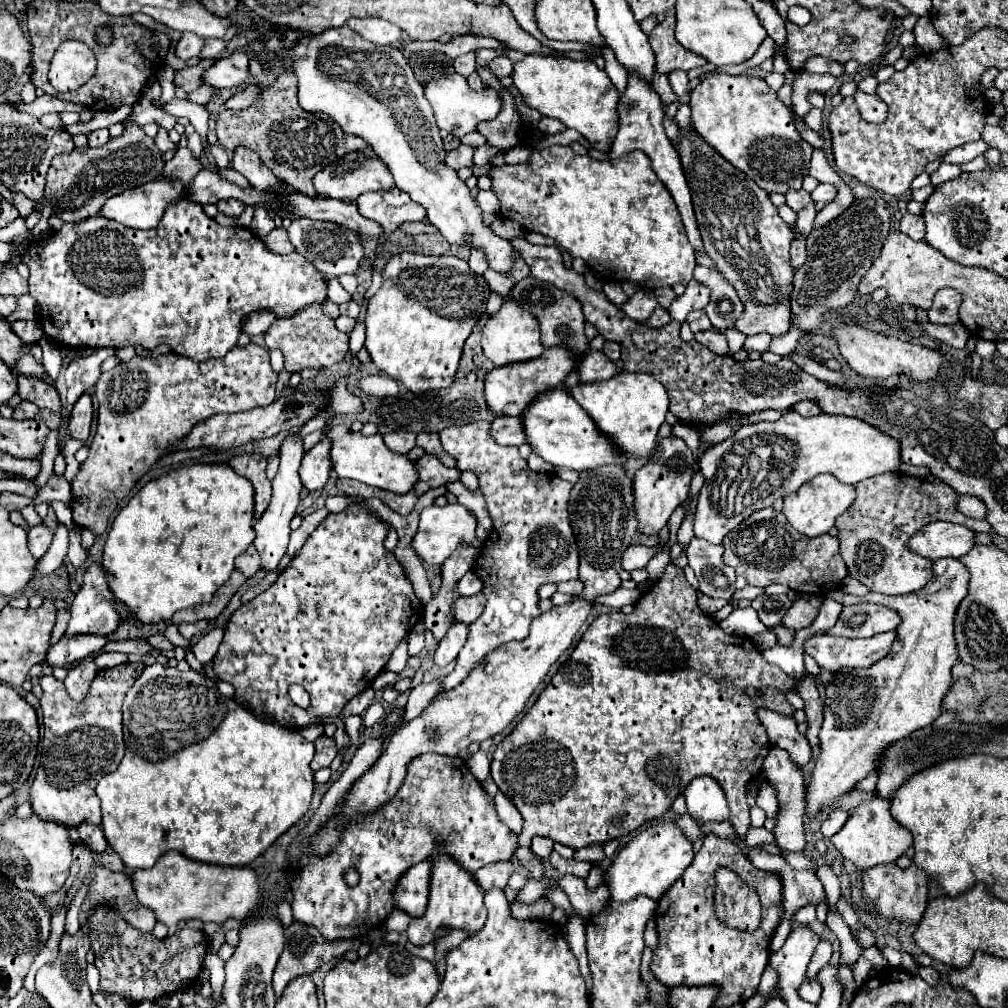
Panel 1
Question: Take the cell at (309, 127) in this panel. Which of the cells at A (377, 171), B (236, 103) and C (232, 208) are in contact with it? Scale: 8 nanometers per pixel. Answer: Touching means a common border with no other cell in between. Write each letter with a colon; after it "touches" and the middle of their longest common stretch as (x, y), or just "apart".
A: touches (330, 164)
B: touches (247, 106)
C: apart

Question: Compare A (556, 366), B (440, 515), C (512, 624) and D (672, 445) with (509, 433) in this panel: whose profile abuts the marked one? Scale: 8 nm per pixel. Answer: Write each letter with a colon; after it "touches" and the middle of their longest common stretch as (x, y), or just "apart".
A: touches (509, 415)
B: apart
C: touches (497, 441)
D: apart

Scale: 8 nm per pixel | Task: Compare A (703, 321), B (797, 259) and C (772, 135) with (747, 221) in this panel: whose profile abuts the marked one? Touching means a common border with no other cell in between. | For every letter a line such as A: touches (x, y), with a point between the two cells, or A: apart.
A: apart
B: touches (789, 248)
C: touches (728, 161)

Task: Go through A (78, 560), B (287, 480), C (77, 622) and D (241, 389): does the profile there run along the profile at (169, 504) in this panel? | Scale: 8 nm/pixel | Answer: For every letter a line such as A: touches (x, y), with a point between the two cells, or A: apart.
A: apart
B: touches (254, 532)
C: touches (107, 582)
D: touches (114, 514)

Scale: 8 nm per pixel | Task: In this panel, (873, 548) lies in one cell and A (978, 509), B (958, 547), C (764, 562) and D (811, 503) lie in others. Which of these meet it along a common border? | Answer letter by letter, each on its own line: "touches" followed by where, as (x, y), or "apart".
A: touches (965, 514)
B: touches (929, 524)
C: touches (841, 556)
D: touches (848, 507)

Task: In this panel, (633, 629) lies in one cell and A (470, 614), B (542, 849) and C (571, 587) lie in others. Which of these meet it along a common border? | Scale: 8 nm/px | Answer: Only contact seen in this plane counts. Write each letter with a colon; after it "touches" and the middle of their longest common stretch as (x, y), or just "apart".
A: apart
B: touches (541, 836)
C: apart

